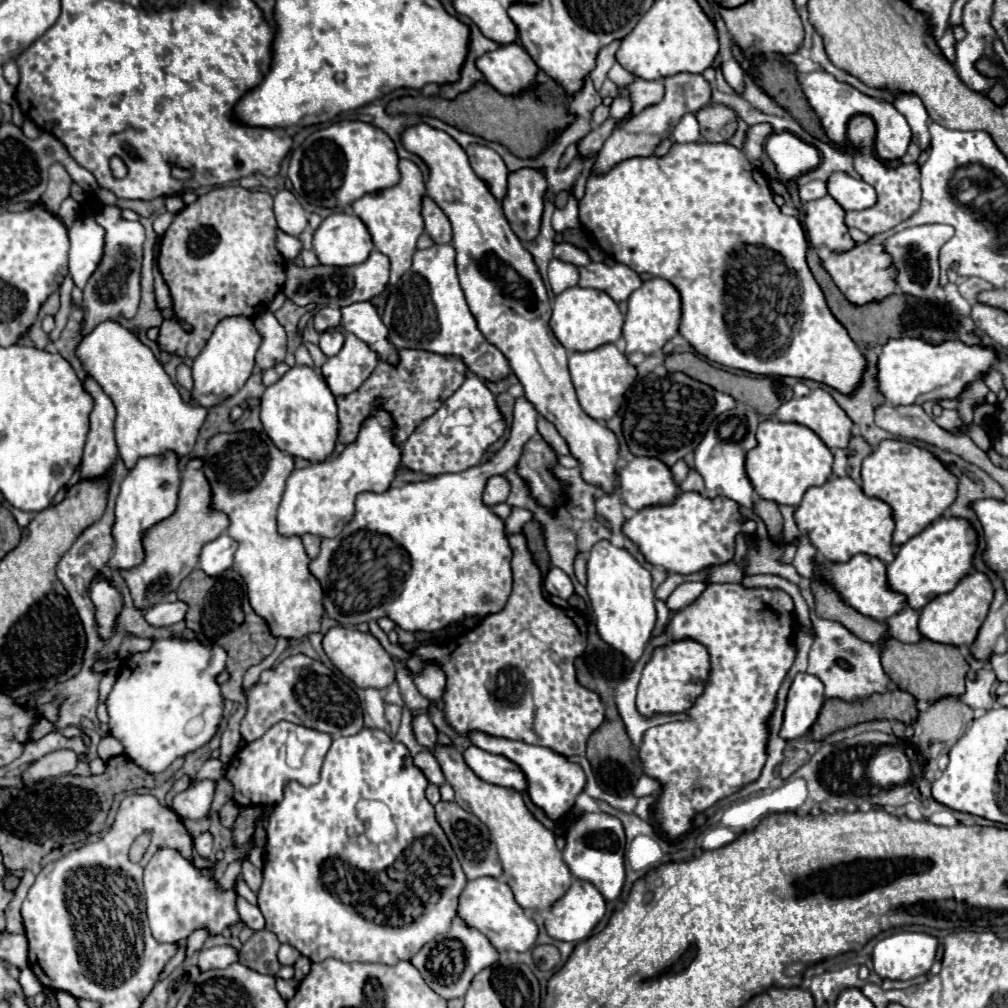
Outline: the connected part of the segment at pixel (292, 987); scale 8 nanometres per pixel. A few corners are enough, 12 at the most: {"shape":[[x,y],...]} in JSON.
{"shape":[[276,978],[276,988],[284,1000],[296,994],[298,982]]}

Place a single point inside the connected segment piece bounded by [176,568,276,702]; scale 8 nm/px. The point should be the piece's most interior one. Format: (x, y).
(210, 599)

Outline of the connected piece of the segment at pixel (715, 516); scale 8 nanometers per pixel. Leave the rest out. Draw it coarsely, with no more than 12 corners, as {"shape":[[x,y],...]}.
{"shape":[[682,492],[622,532],[654,566],[694,574],[754,536],[740,504]]}

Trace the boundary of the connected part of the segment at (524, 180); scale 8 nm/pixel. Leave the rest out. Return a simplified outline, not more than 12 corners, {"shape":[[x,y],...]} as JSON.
{"shape":[[532,168],[510,172],[500,204],[522,242],[540,230],[546,180]]}

